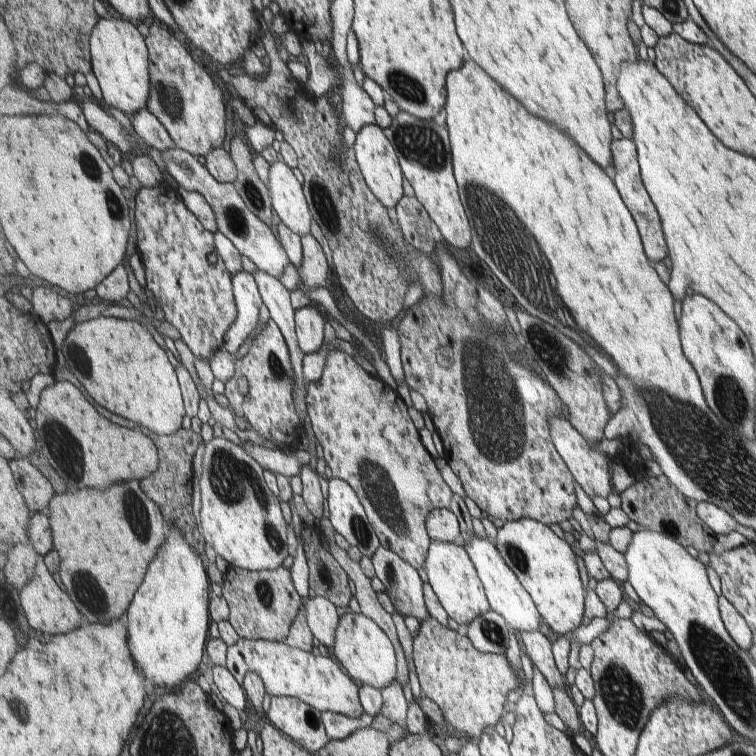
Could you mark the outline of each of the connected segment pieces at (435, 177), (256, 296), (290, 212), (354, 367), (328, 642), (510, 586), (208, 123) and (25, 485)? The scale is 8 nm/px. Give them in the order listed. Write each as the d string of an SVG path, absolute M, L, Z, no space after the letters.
M399 111L389 128L384 129L385 136L391 140L399 156L399 164L403 170L403 176L410 184L414 197L417 198L427 208L431 220L435 222L437 233L448 244L458 249L472 247L472 222L468 212L465 211L464 203L460 196L459 186L454 174L454 164L452 158L452 143L447 127L441 127L435 120L423 120L411 115L406 111Z
M244 271L236 273L232 276L232 284L238 318L229 328L229 333L225 334L225 344L223 344L231 356L241 350L241 346L245 344L245 340L251 336L255 328L260 328L259 314L261 314L261 306L264 305L253 273Z
M277 160L271 163L267 186L280 223L303 237L311 234L314 216L309 210L303 184L291 169L285 162Z
M329 350L325 356L323 376L317 384L309 386L307 406L314 435L322 447L332 477L345 480L357 492L381 546L399 554L416 570L424 570L432 540L427 530L427 518L431 510L451 508L454 494L436 460L423 446L405 400L396 390L361 368L353 356L343 350Z
M323 596L302 598L302 611L307 614L307 624L315 638L325 647L333 649L335 634L339 628L339 612L337 606Z
M472 535L468 543L461 543L461 545L467 550L469 558L473 560L473 564L477 568L479 578L481 578L481 582L483 582L486 593L488 594L488 600L492 610L501 614L505 618L505 621L517 631L541 631L544 620L541 612L539 612L533 598L531 598L531 594L525 590L520 579L503 559L495 542L489 538L479 538L476 535Z
M147 23L149 32L145 36L151 58L151 96L147 109L171 134L175 147L187 150L195 157L206 157L214 149L222 148L227 138L229 111L223 102L223 90L215 78L197 64L193 54L187 50L182 36L169 32L168 28Z
M16 458L11 460L9 464L16 474L19 490L23 494L23 498L27 500L29 510L32 510L32 513L42 513L41 510L46 512L56 494L49 478L43 476L41 470L35 468L27 458L25 460Z

